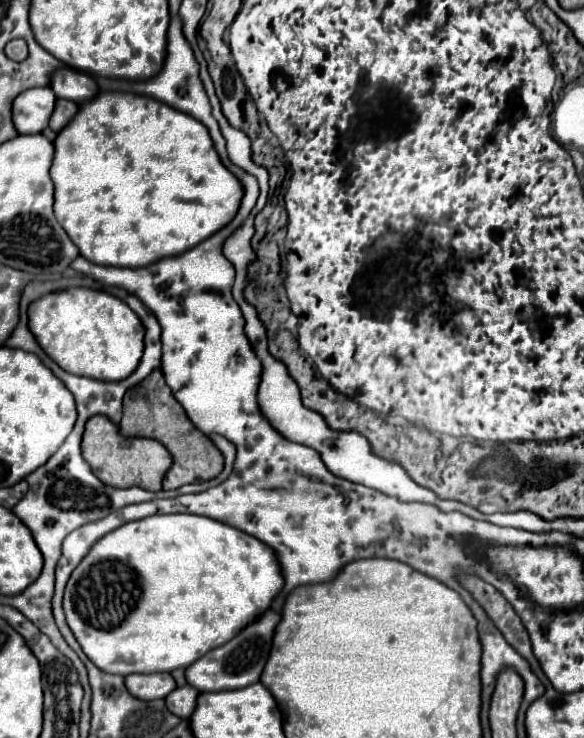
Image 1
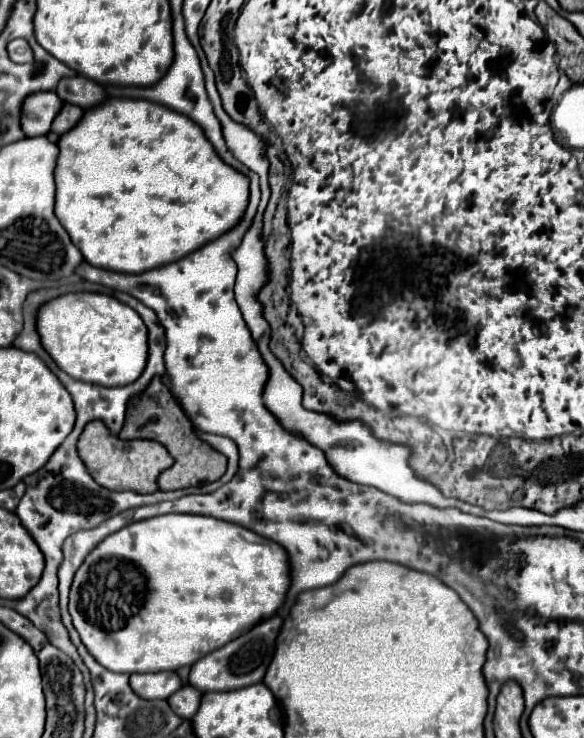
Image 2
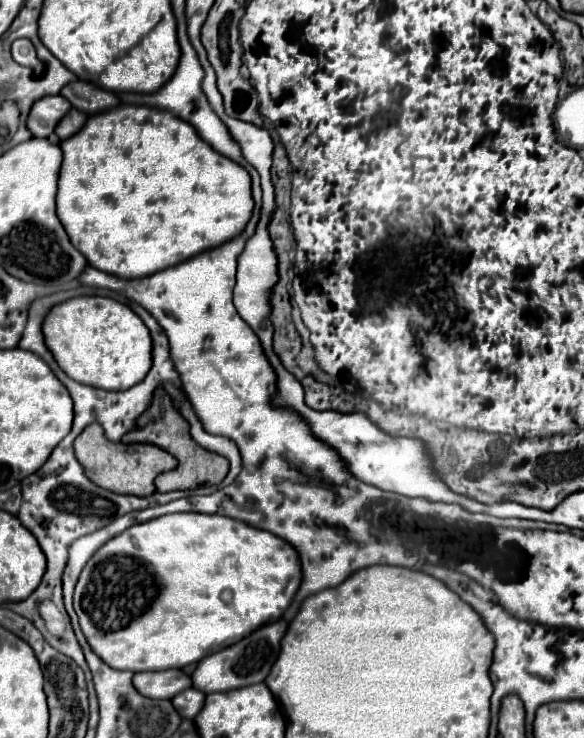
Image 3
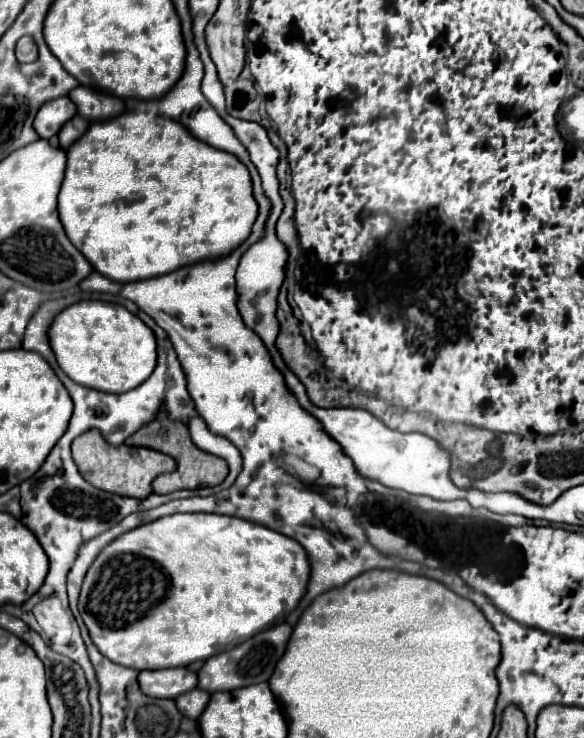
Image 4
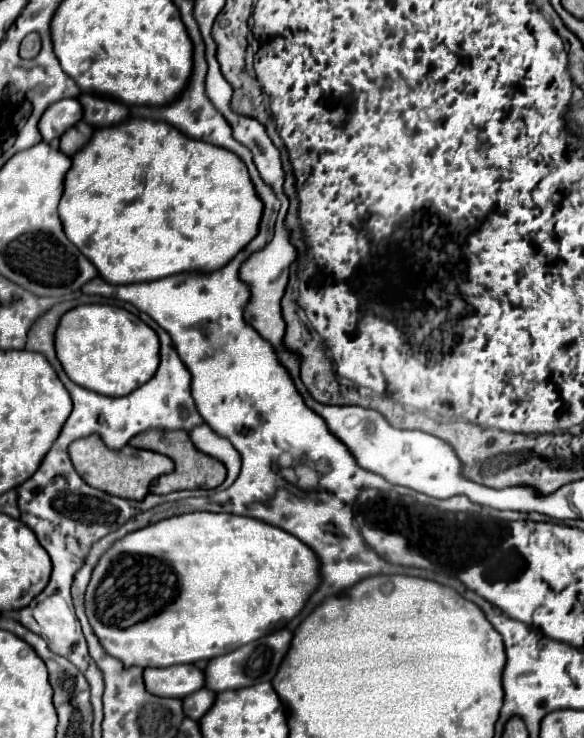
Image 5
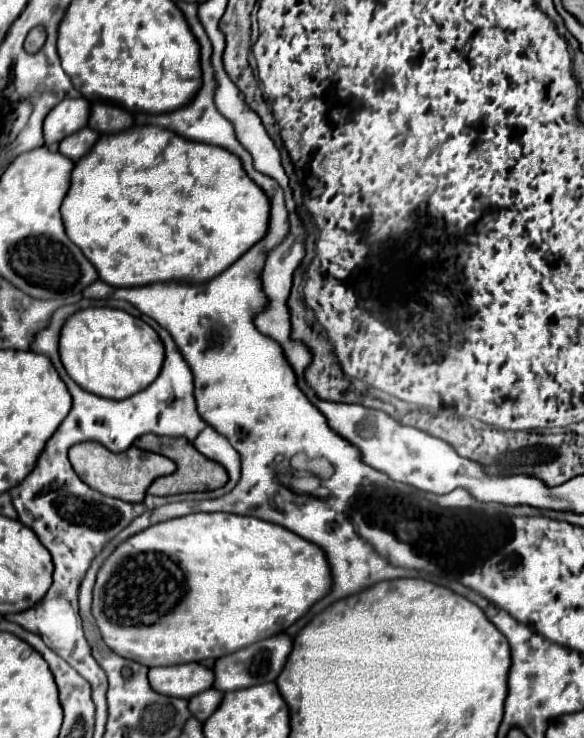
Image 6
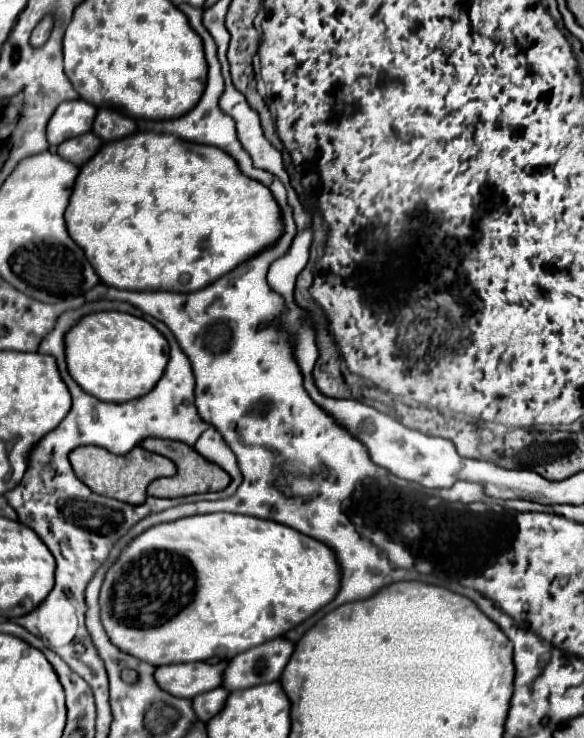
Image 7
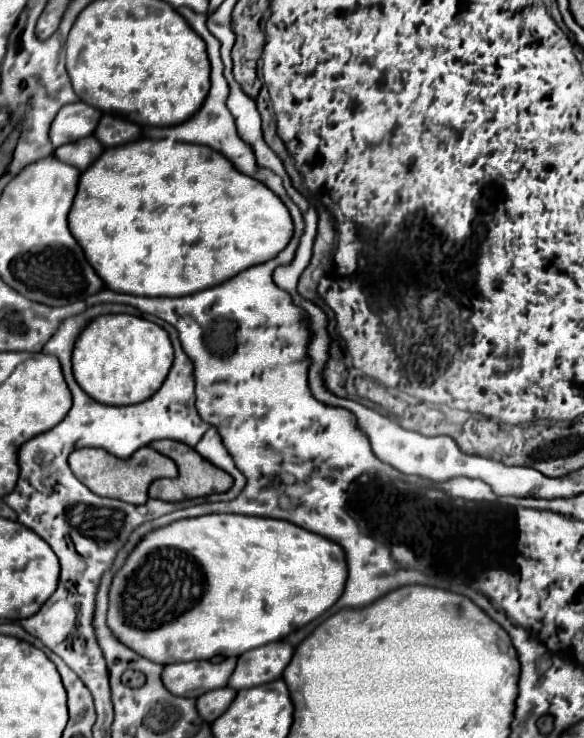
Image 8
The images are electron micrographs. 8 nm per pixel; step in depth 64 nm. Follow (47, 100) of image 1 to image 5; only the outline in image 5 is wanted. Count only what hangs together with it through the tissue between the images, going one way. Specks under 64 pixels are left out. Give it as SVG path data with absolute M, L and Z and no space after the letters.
M66 98L56 104L52 104L40 118L40 134L46 142L52 142L54 138L60 138L68 128L76 126L84 116L82 104L76 98Z

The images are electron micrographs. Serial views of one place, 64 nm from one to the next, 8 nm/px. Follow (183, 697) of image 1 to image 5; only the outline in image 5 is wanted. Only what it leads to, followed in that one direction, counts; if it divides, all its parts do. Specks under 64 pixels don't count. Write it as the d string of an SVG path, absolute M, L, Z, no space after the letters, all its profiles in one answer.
M202 688L184 698L184 714L188 714L188 718L192 720L200 720L214 706L214 700L216 700L216 692Z

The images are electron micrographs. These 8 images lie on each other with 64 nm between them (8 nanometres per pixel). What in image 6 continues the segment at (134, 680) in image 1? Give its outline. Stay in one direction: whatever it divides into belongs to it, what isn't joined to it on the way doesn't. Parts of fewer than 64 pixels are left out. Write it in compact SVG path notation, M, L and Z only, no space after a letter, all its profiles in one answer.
M202 664L150 668L148 678L150 678L150 686L156 692L186 700L214 686L214 670Z

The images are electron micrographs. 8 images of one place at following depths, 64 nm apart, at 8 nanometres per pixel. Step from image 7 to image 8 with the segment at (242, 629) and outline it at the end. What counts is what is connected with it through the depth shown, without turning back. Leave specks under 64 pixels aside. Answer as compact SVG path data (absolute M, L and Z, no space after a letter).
M208 514L198 518L184 518L176 520L164 528L158 528L142 538L142 542L134 548L134 552L128 556L124 568L114 576L110 586L110 608L108 608L108 624L110 630L134 652L140 656L158 662L158 664L174 664L174 662L190 662L190 660L210 660L218 654L222 656L240 656L252 648L284 640L294 630L306 626L314 618L322 616L344 592L348 576L346 566L346 554L340 544L334 540L328 540L320 534L306 532L304 528L276 518L256 518L256 516L240 516L240 514Z

